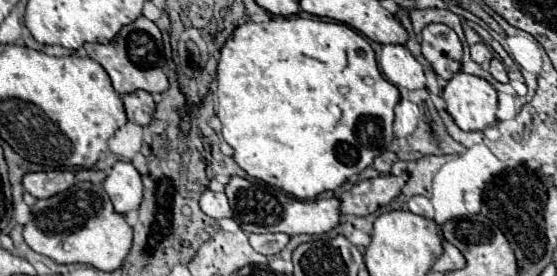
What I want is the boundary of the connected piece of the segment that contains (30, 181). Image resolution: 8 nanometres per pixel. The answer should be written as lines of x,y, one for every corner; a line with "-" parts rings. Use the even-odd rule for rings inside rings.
35,171
23,177
23,187
35,199
47,199
73,185
75,175
71,171

